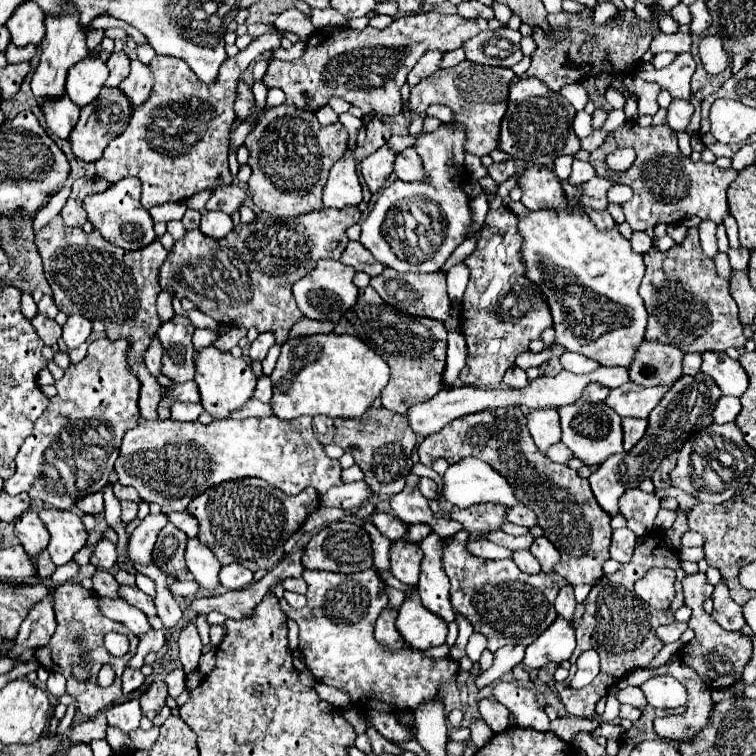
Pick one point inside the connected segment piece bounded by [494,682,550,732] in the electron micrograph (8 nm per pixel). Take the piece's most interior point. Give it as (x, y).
(520, 701)

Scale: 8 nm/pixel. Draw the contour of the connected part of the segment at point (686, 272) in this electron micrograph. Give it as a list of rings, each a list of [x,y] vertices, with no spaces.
[[[690,228],[682,244],[670,250],[650,248],[644,254],[646,274],[640,284],[640,296],[648,310],[646,338],[670,344],[688,352],[724,352],[746,344],[742,324],[738,320],[738,306],[730,294],[730,282],[716,274],[716,266],[704,256],[698,228]]]

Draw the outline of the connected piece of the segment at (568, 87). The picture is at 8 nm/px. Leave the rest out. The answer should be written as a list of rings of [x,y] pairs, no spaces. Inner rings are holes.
[[[574,82],[574,84],[564,84],[560,94],[576,108],[576,110],[584,110],[586,102],[588,102],[588,94],[582,86],[582,82]]]

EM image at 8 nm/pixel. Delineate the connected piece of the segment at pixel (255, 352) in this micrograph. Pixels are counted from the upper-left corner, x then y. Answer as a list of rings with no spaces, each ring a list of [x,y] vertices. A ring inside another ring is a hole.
[[[262,332],[262,334],[258,334],[258,338],[252,342],[248,354],[250,354],[252,360],[264,360],[266,354],[268,354],[268,350],[270,350],[270,346],[274,346],[274,344],[276,344],[276,338],[272,336],[272,332]]]

